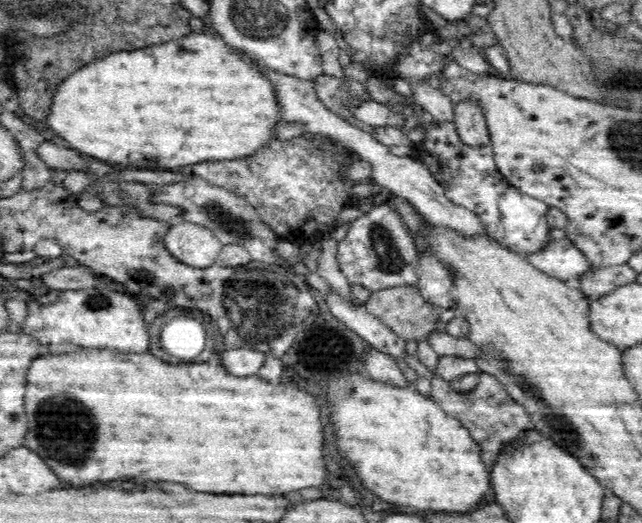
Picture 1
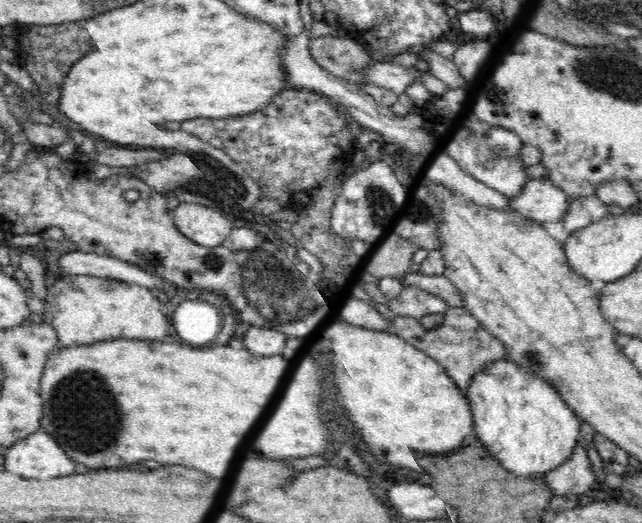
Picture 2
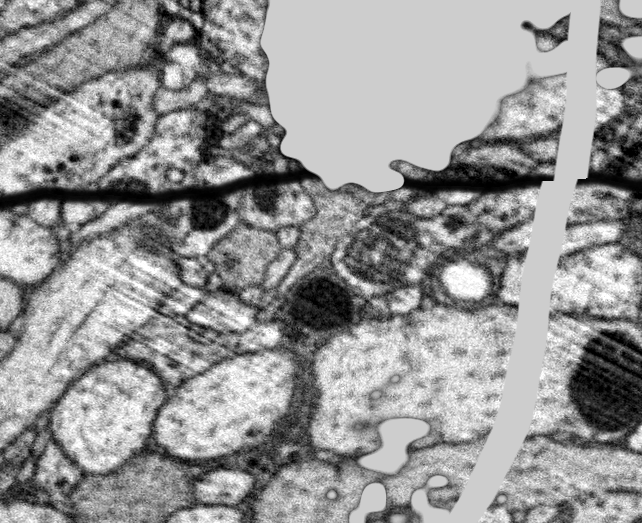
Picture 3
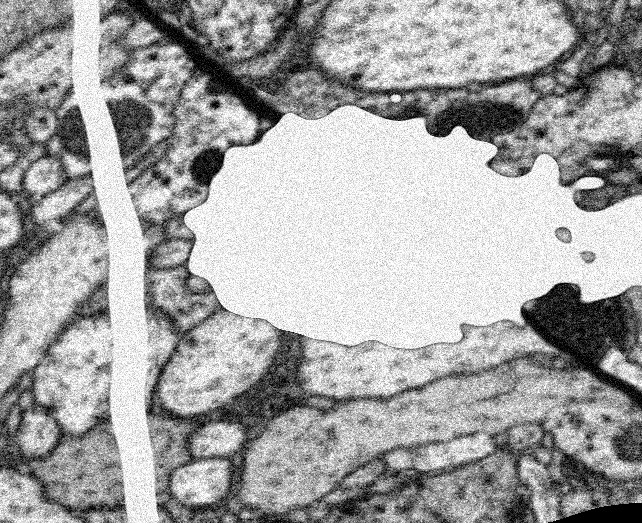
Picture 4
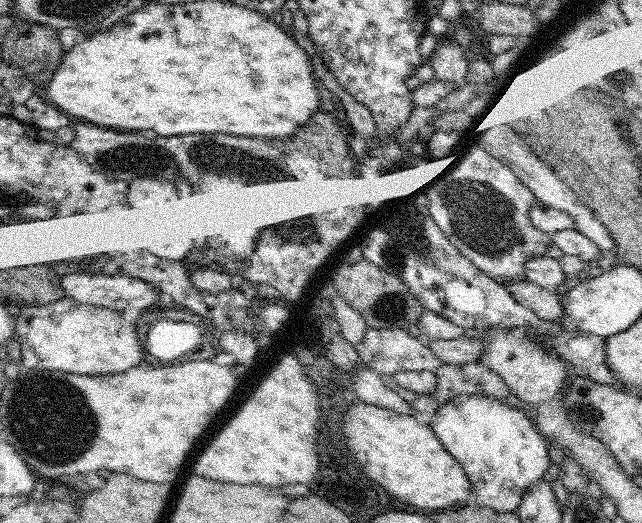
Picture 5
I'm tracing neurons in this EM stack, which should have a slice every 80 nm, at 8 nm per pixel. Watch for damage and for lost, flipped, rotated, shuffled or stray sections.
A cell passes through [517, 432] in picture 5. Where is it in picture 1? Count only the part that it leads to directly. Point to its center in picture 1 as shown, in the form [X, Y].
[551, 498]

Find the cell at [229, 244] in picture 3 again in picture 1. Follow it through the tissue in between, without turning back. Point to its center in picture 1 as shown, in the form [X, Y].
[403, 310]

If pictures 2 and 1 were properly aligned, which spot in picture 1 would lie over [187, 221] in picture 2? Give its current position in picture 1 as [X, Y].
[181, 240]

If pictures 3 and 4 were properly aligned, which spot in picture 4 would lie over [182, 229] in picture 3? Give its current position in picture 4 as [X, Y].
[185, 185]

